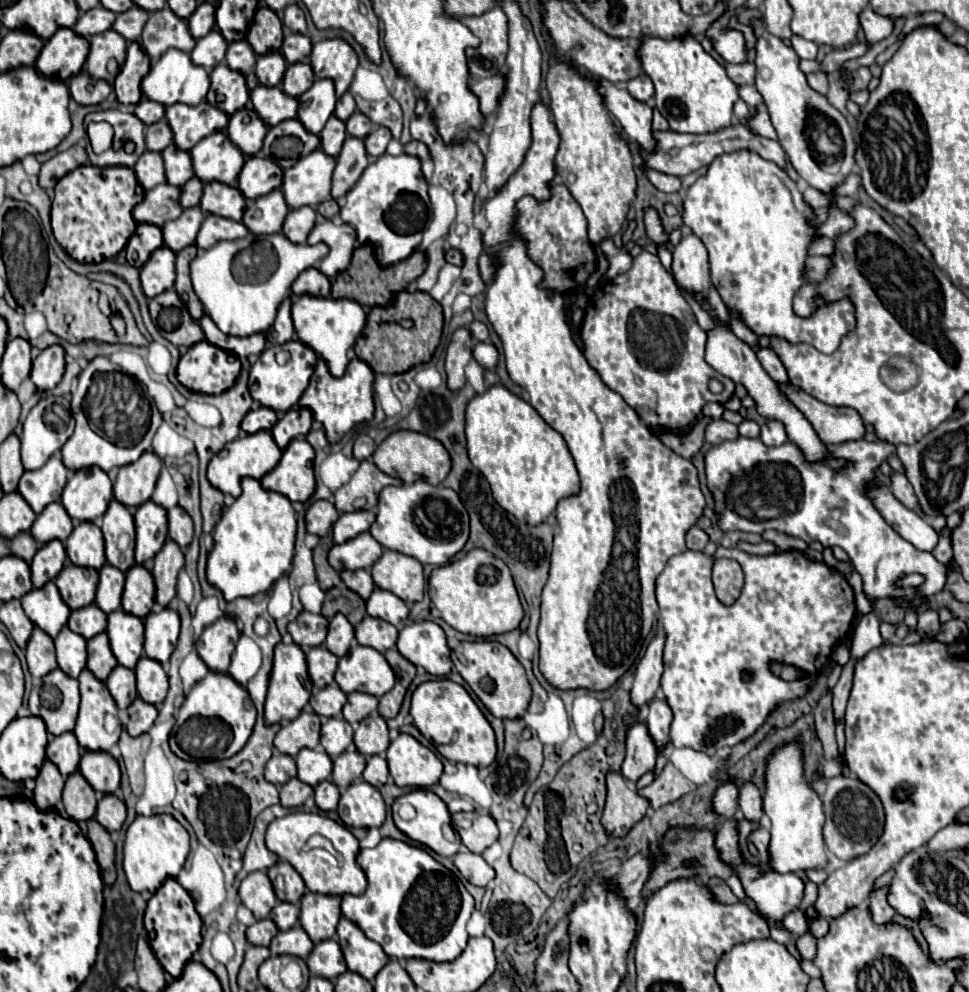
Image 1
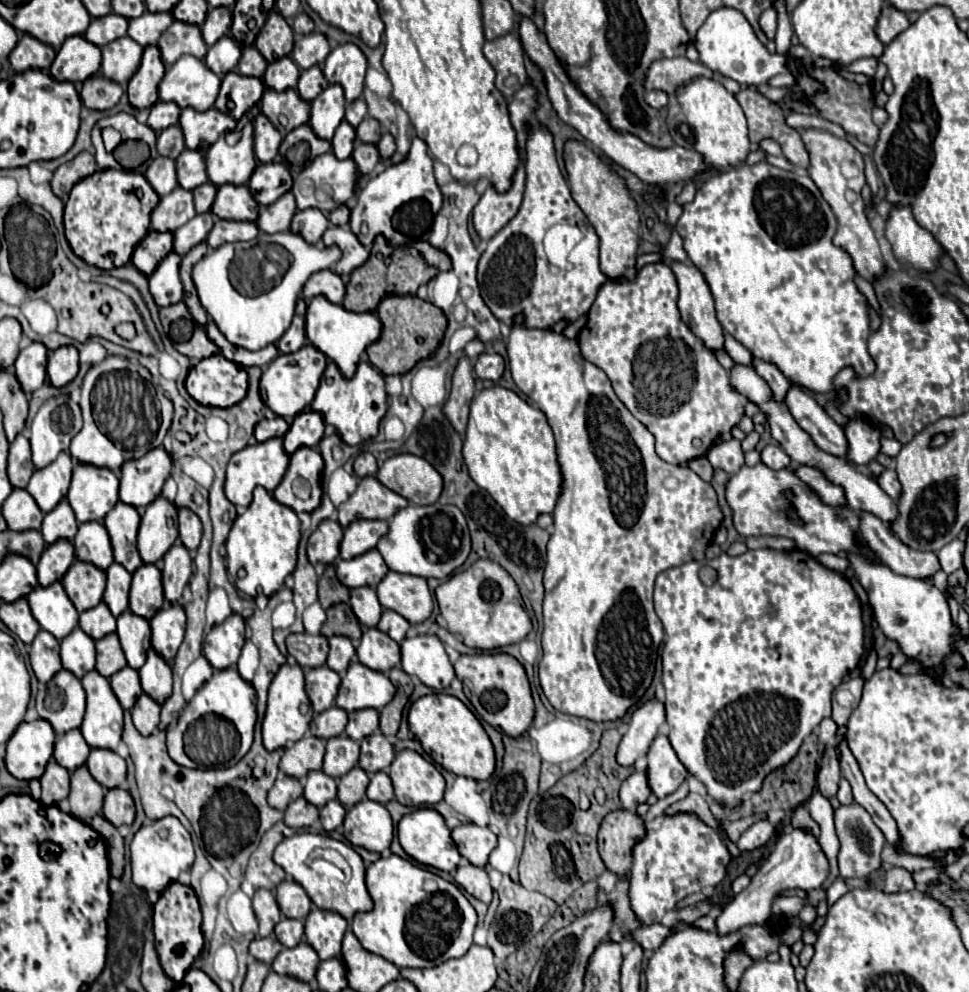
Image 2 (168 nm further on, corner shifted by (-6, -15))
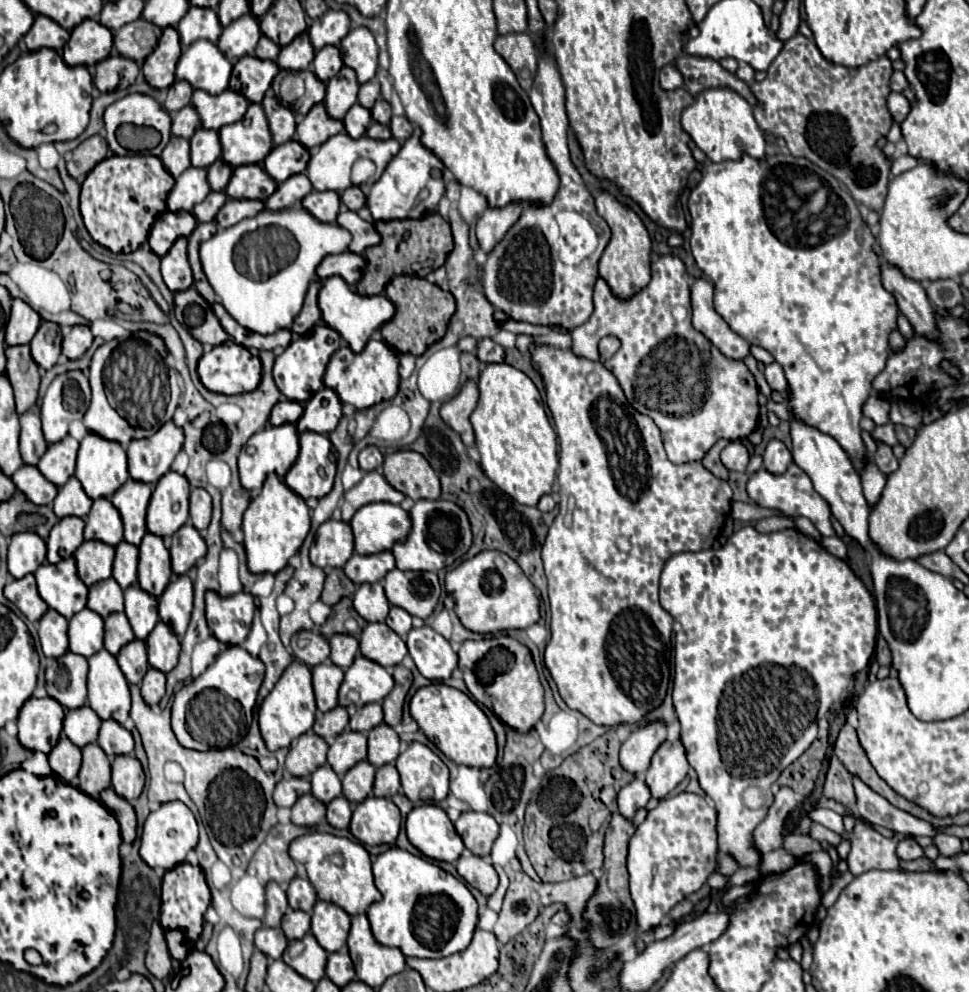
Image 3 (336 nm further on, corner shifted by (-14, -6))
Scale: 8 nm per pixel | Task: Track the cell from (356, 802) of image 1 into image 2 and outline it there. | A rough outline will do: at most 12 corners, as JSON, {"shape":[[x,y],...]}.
{"shape":[[363,799],[347,811],[351,845],[381,853],[393,821],[381,803]]}

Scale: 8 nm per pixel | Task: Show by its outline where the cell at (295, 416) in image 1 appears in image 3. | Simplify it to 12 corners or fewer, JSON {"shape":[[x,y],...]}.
{"shape":[[323,388],[307,400],[299,432],[329,434],[341,418],[339,396]]}

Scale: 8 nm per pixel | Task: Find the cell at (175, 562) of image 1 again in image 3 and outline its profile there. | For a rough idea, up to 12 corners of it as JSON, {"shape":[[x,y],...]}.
{"shape":[[189,522],[171,538],[171,566],[185,574],[207,552]]}

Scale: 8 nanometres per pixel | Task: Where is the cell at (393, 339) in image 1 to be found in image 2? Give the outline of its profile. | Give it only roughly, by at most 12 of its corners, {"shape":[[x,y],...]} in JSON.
{"shape":[[415,295],[385,297],[367,347],[385,377],[429,359],[445,313]]}

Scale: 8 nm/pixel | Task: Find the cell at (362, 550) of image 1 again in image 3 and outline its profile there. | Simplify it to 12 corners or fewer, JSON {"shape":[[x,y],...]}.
{"shape":[[391,552],[353,554],[343,566],[355,586],[379,582],[393,568]]}

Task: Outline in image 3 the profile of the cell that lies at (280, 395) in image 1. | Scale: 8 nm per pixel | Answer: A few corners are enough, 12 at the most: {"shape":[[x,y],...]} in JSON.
{"shape":[[327,324],[295,338],[275,360],[277,388],[307,402],[341,336]]}

